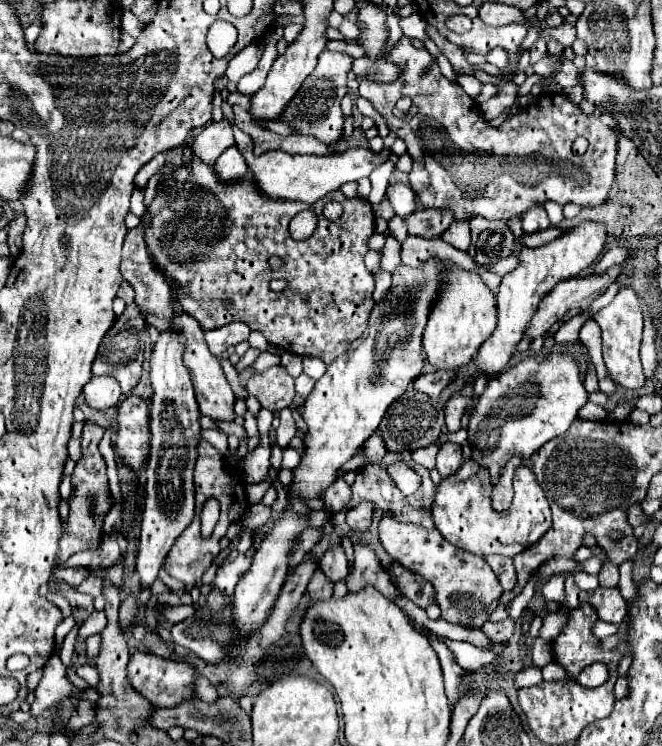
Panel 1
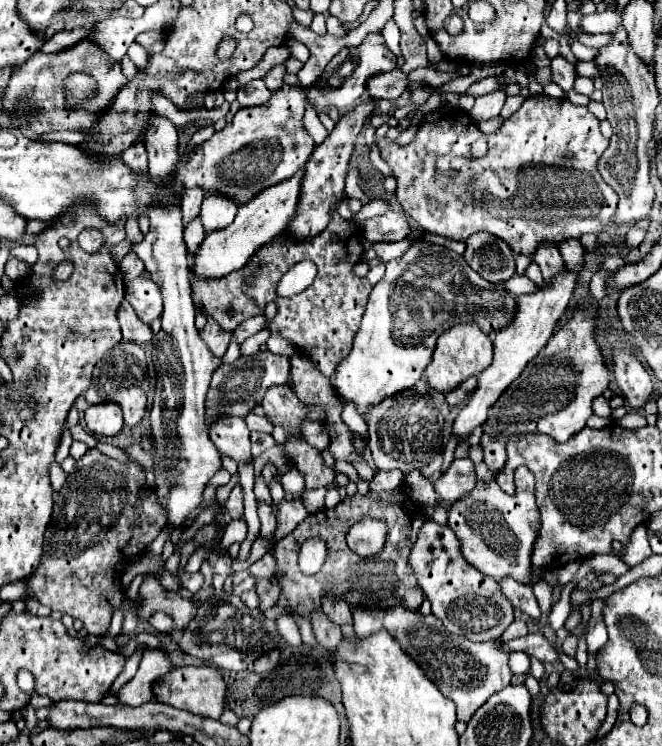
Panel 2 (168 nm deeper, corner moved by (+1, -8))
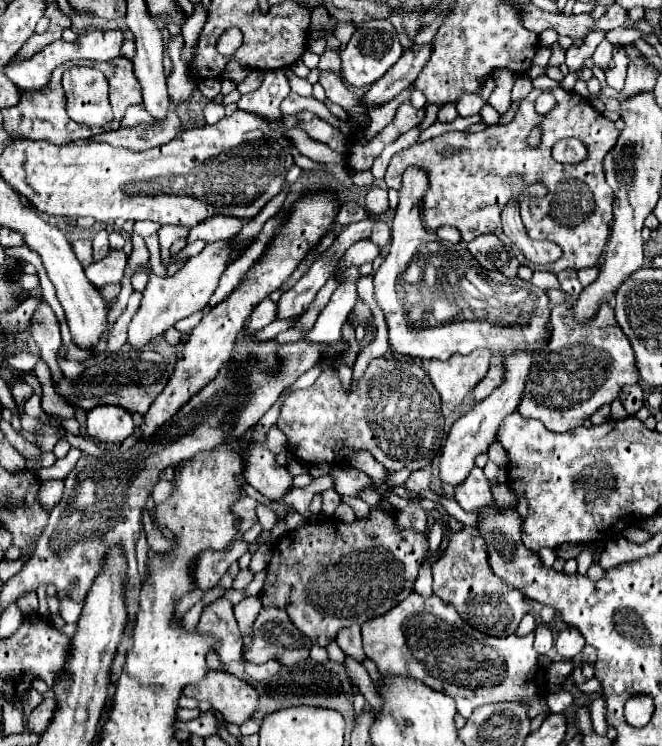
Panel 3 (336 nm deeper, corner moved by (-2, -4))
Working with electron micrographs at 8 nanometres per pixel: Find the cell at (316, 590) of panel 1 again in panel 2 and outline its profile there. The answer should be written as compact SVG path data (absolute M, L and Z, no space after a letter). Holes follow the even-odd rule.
M314 609L310 613L310 623L312 623L312 631L314 631L316 641L326 651L334 651L340 645L340 639L342 639L340 627L326 613L322 613L322 609Z

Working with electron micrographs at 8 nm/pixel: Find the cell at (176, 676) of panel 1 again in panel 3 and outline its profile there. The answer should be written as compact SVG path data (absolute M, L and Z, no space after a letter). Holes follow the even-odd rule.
M213 673L197 685L197 691L187 687L183 691L187 697L209 701L225 719L225 723L243 725L259 709L259 693L247 681L231 673Z

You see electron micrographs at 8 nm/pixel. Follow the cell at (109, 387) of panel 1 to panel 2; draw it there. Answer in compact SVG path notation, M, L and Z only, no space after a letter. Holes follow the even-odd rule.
M118 403L90 405L84 413L84 421L88 431L94 435L118 435L124 425L122 409Z

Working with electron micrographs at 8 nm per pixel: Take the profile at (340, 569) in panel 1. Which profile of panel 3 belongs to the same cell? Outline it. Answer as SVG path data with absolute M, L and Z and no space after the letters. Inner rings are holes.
M361 627L341 629L339 637L337 637L337 643L343 649L343 653L347 653L357 663L365 661L365 651L363 651L363 645L361 645Z

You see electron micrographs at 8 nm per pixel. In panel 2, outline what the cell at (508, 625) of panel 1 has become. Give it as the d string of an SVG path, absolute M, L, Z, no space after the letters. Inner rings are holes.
M514 619L510 623L510 627L502 633L502 641L510 641L510 639L518 639L518 637L524 637L528 635L528 629L526 629L526 621L524 619Z

